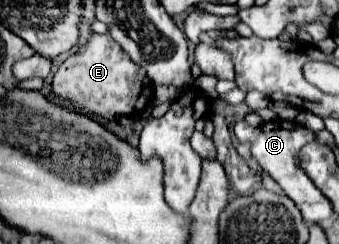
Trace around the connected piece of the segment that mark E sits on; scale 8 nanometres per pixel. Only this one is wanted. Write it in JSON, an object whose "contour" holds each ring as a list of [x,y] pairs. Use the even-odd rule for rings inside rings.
{"contour":[[[92,31],[84,49],[70,55],[58,67],[52,81],[52,95],[64,105],[72,105],[80,115],[88,115],[98,123],[114,123],[118,117],[142,113],[152,101],[154,85],[144,75],[144,69],[132,63],[110,35]]]}

